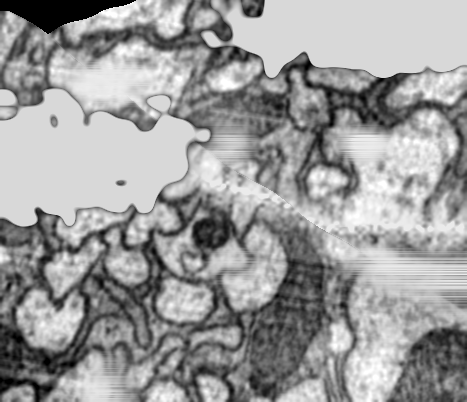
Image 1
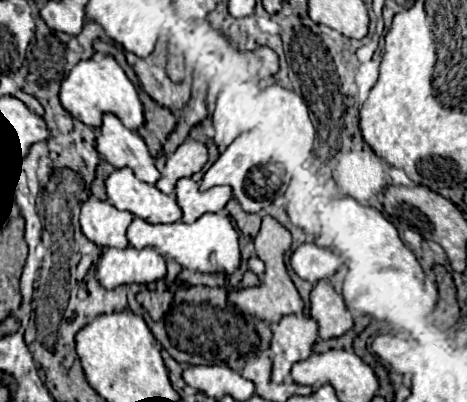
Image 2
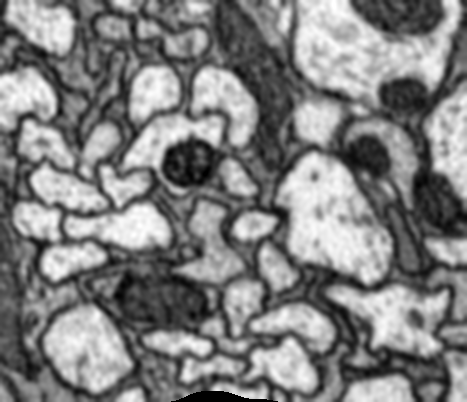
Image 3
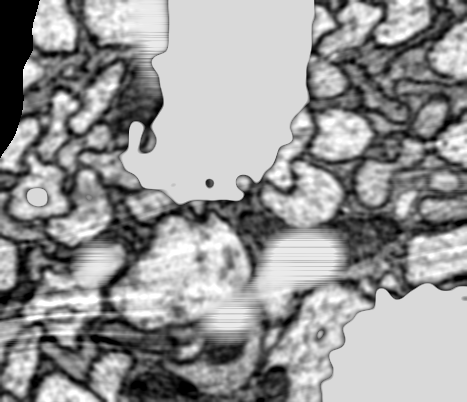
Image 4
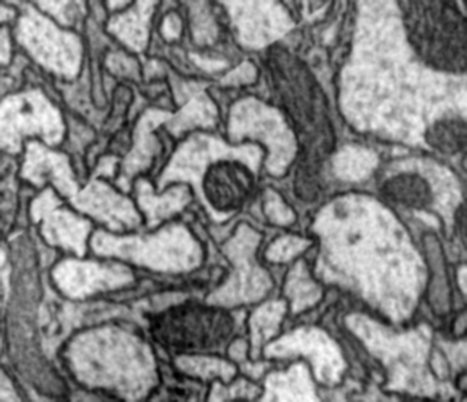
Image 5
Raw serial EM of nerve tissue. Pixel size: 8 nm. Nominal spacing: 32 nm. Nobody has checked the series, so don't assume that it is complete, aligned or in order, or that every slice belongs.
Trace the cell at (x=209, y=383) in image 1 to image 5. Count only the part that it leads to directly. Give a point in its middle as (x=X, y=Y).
(x=171, y=27)

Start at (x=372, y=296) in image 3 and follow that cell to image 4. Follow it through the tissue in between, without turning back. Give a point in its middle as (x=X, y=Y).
(x=77, y=290)

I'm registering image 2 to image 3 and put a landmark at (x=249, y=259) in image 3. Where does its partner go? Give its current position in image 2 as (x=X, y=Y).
(x=305, y=297)

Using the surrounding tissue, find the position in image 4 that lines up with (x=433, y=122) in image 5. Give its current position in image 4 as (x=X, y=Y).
(x=288, y=377)

